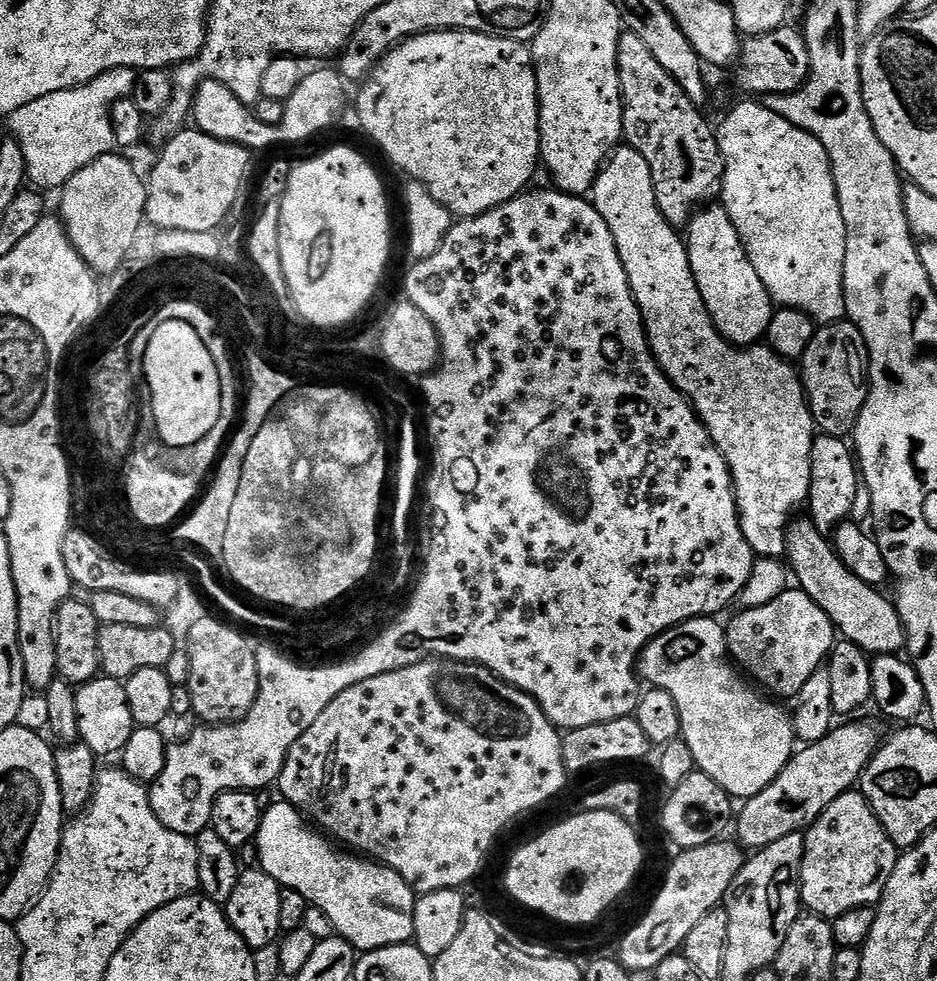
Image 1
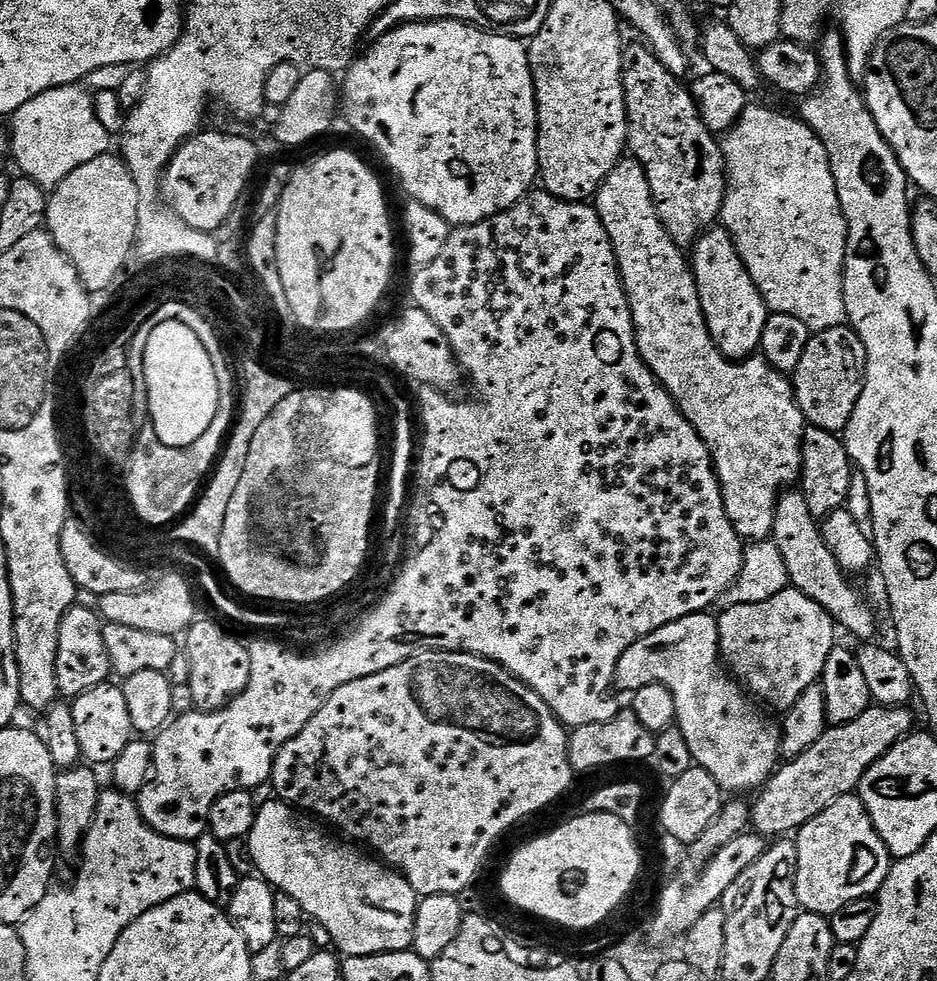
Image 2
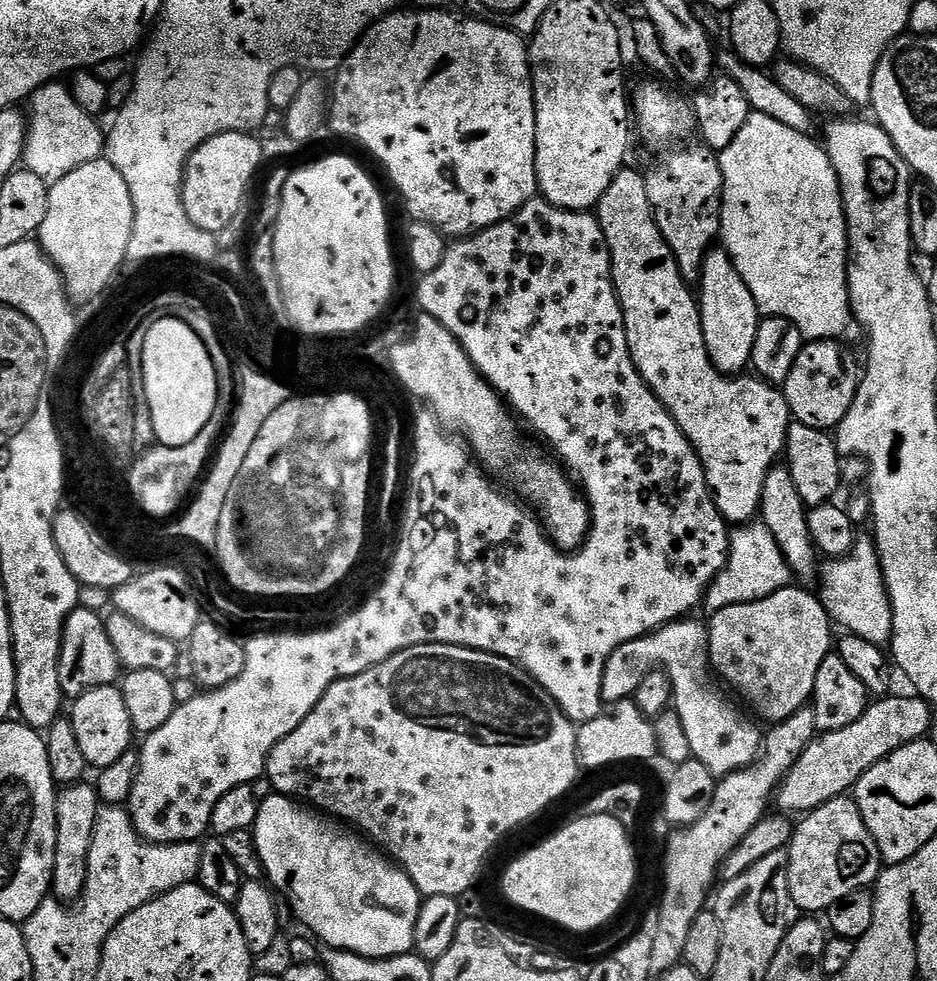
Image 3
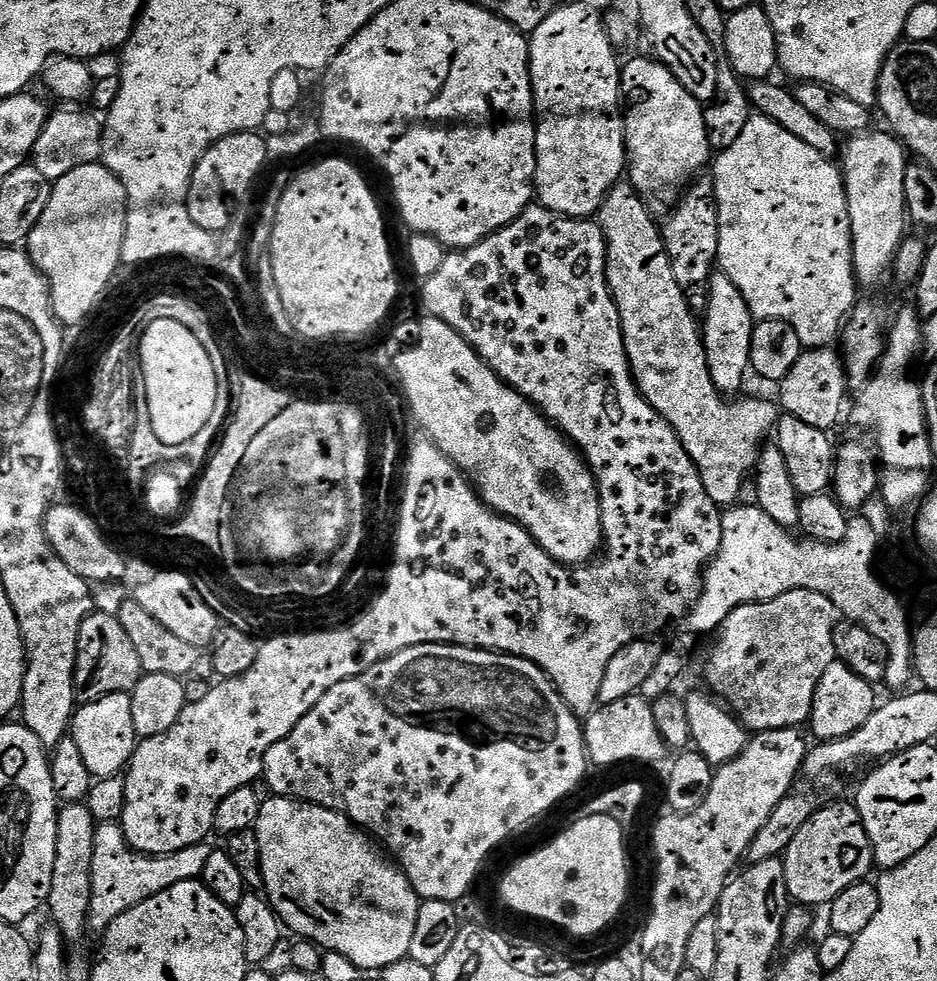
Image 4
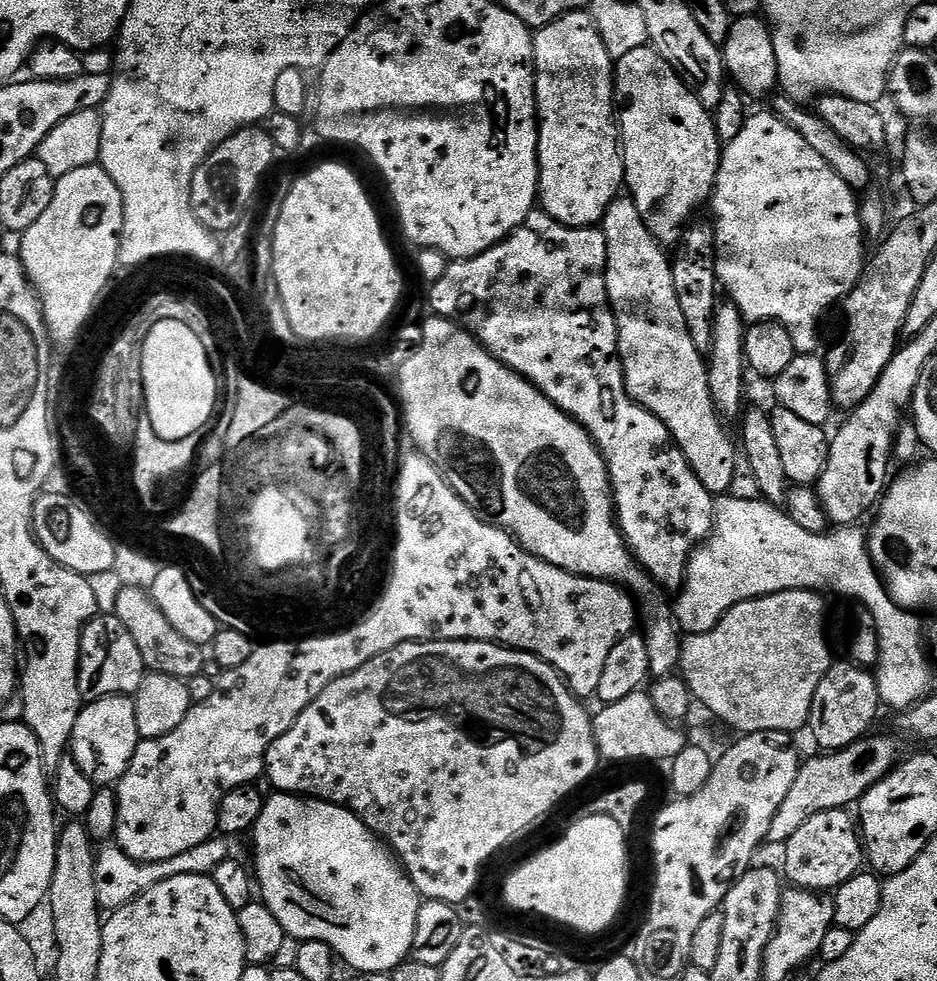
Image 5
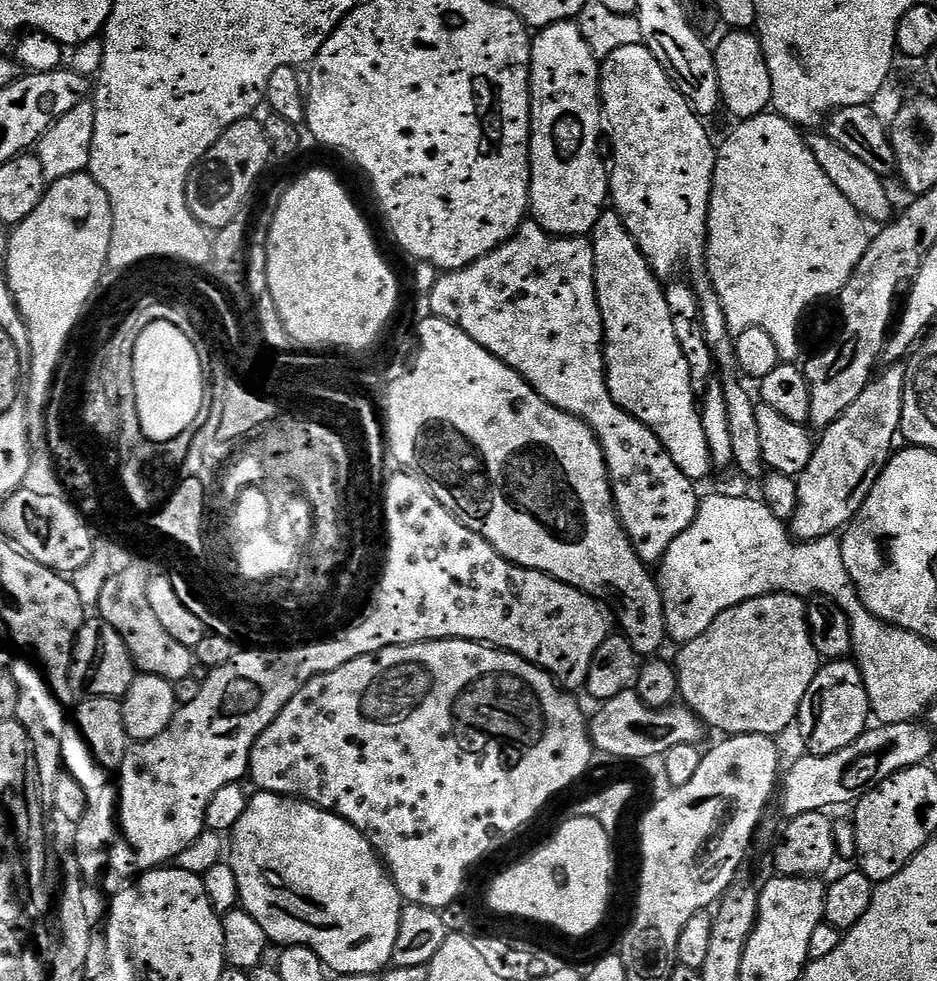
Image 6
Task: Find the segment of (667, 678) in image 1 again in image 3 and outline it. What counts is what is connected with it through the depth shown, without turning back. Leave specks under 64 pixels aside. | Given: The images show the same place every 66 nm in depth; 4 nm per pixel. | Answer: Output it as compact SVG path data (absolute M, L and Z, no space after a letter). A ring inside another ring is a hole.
M681 618L647 636L639 636L637 640L618 646L606 662L606 674L602 674L602 698L605 705L618 704L629 699L650 673L666 670L672 679L674 709L685 727L693 757L701 760L713 776L723 778L749 768L758 759L762 752L762 732L746 717L740 716L739 710L724 700L723 694L712 685L708 629L692 619L696 618Z

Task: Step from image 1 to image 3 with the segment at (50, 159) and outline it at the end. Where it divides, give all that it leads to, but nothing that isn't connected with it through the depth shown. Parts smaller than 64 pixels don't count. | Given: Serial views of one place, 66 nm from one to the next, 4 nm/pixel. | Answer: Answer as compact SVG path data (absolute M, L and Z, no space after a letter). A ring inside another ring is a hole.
M60 82L43 84L30 97L32 116L27 117L28 137L24 143L23 167L30 169L38 178L55 182L66 178L78 166L101 159L106 152L106 132L100 129L100 120L91 116L72 97L71 91Z

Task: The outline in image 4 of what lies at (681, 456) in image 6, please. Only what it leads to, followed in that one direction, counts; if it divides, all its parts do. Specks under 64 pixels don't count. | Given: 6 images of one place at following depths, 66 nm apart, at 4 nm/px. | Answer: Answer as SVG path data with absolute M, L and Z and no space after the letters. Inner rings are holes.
M621 182L608 193L607 198L604 200L604 205L600 207L598 213L598 223L600 229L604 231L604 241L608 247L608 253L606 254L606 278L608 279L608 288L612 291L612 297L618 306L620 325L622 326L622 334L624 335L624 345L626 346L626 354L628 355L628 364L632 368L632 376L636 380L638 390L646 398L646 402L650 402L652 409L678 434L678 438L682 442L686 454L690 454L690 458L702 478L702 486L706 486L706 494L710 494L710 498L717 506L732 506L739 501L736 499L739 498L740 491L744 488L744 483L746 483L747 480L749 483L750 477L753 475L756 460L760 456L762 445L773 435L778 419L778 408L773 401L772 405L768 400L744 400L741 404L727 404L727 402L724 401L727 400L725 393L720 392L714 386L714 382L710 378L710 366L706 366L706 354L704 353L701 325L698 323L692 308L686 302L682 290L678 290L678 282L674 279L674 270L670 270L670 258L664 249L664 240L660 236L657 221L652 221L652 216L648 213L648 208L644 204L647 204L645 197L641 196L640 193L632 187L631 183Z

